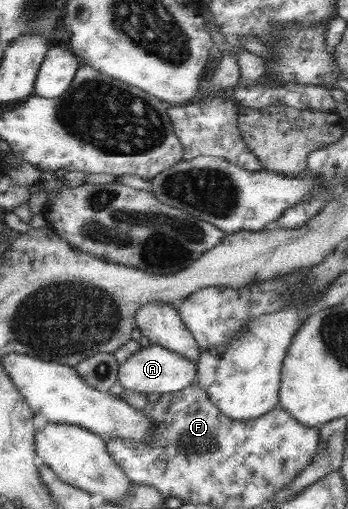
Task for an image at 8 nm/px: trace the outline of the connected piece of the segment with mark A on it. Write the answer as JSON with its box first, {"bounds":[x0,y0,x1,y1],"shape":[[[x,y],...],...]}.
{"bounds":[117,344,196,395],"shape":[[[150,344],[148,347],[141,347],[134,354],[131,354],[118,368],[117,379],[120,380],[120,384],[124,390],[134,390],[134,392],[140,392],[140,394],[156,394],[165,395],[170,392],[178,392],[186,386],[190,386],[193,383],[196,376],[196,362],[186,359],[162,347],[162,345]]]}

